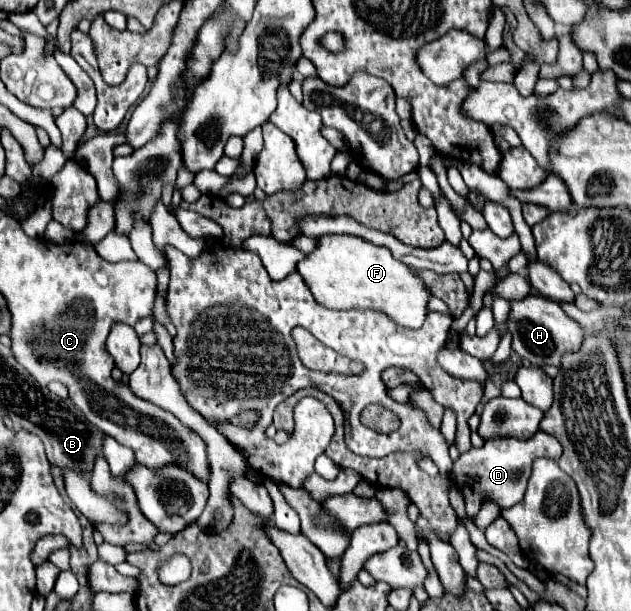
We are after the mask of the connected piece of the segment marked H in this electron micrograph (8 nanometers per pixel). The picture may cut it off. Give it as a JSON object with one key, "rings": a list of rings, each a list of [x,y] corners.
{"rings":[[[528,295],[522,301],[512,301],[508,329],[514,335],[512,349],[522,359],[530,361],[536,367],[542,367],[542,365],[558,367],[558,363],[562,363],[562,355],[570,351],[578,351],[584,339],[582,327],[574,319],[570,319],[554,301],[544,299],[540,295]]]}

